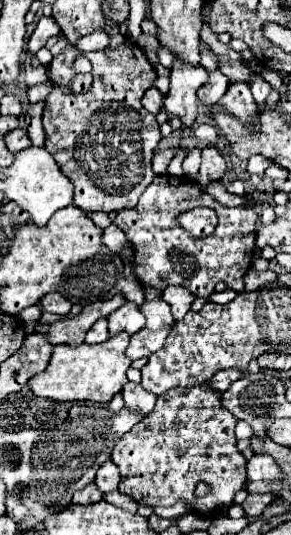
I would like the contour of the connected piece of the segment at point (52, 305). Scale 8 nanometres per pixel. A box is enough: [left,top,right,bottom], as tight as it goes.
[40,293,72,315]

